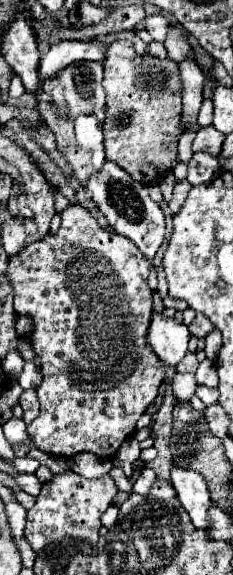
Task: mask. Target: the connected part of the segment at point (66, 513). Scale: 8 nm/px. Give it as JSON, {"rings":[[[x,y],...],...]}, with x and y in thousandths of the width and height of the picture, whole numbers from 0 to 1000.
{"rings":[[[322,821],[236,824],[227,838],[185,842],[176,859],[159,863],[150,880],[116,890],[116,915],[107,915],[107,936],[133,946],[133,953],[176,963],[219,943],[305,932],[391,943],[391,950],[425,939],[425,918],[433,918],[433,894],[476,880],[485,863],[502,859],[502,845],[476,835],[468,824],[373,835]]]}

